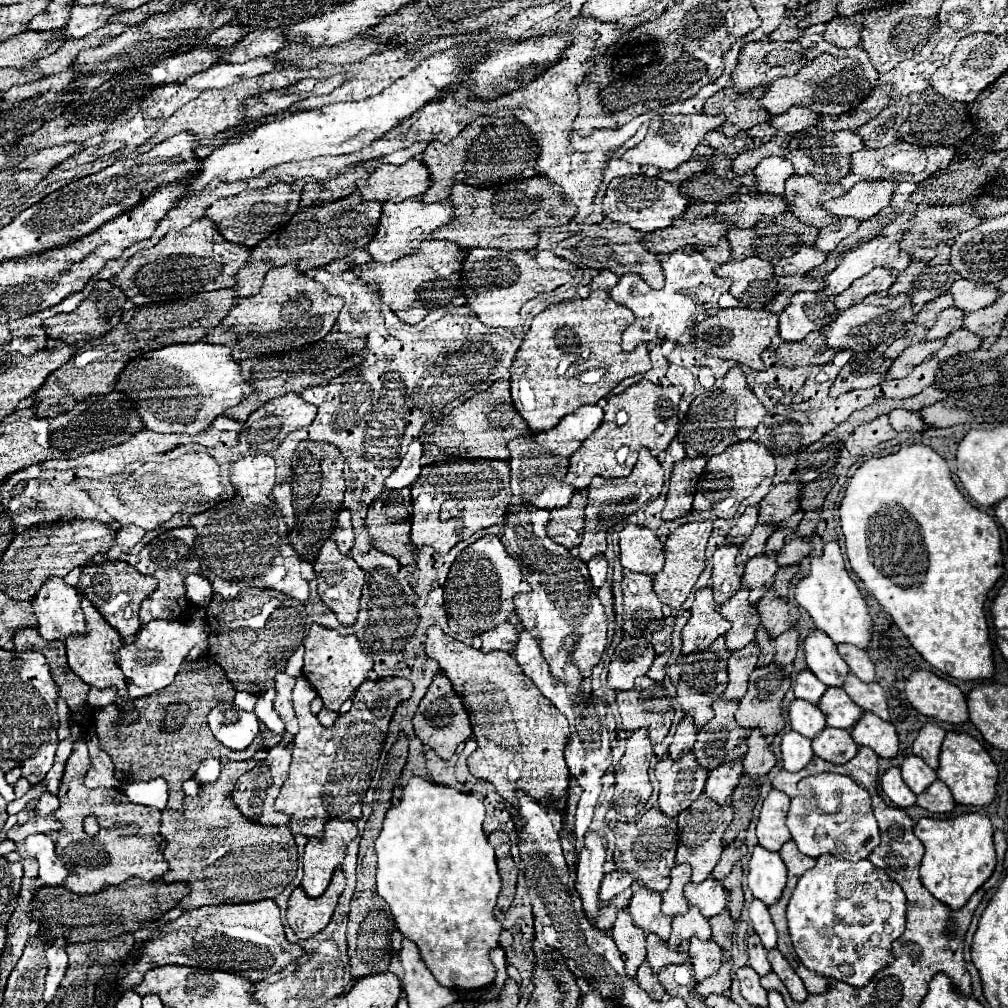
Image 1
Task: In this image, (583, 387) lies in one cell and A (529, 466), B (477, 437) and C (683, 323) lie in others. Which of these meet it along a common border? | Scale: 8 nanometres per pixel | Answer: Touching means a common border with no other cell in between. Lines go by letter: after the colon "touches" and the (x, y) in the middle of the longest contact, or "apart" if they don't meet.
A: touches (563, 416)
B: touches (516, 409)
C: touches (628, 325)

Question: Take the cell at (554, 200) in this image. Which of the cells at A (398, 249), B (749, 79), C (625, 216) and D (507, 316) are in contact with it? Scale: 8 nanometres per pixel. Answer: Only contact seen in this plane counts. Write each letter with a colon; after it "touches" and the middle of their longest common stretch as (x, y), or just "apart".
A: touches (448, 221)
B: apart
C: apart
D: touches (497, 248)

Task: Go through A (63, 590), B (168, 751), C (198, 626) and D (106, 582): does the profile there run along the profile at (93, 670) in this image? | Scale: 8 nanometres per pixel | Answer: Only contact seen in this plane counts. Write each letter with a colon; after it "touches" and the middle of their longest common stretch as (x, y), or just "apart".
A: touches (84, 620)
B: touches (122, 712)
C: touches (122, 673)
D: touches (102, 615)

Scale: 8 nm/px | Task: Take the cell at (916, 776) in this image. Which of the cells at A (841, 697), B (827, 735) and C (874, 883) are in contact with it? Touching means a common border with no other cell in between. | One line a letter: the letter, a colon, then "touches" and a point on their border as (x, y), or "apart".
A: apart
B: apart
C: apart

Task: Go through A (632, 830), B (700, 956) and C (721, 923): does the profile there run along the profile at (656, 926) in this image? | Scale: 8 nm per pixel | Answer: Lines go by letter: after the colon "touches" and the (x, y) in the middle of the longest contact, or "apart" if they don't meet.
A: touches (649, 889)
B: apart
C: apart

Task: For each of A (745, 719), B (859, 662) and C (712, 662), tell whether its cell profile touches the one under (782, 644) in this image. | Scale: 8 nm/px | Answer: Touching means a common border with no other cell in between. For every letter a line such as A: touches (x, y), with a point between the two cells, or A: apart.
A: touches (780, 665)
B: apart
C: apart

